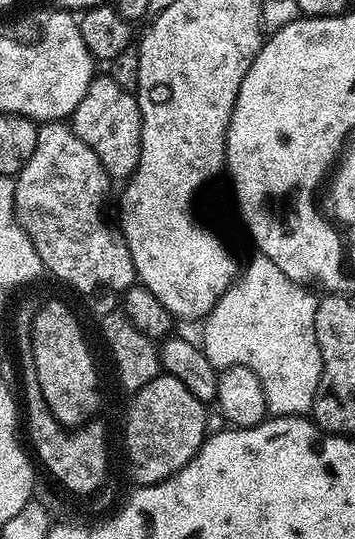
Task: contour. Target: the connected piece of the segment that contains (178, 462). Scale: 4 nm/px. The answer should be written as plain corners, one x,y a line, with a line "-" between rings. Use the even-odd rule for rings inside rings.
161,374
140,392
130,397
127,425
123,428
123,444
127,447
127,464
139,486
160,484
177,474
197,454
207,439
208,409
177,378

